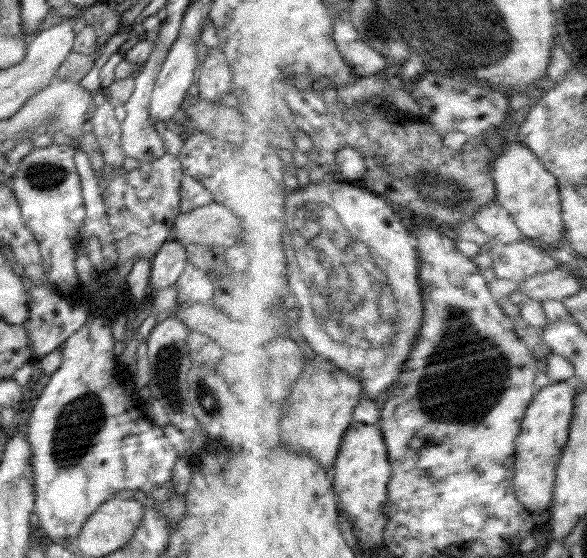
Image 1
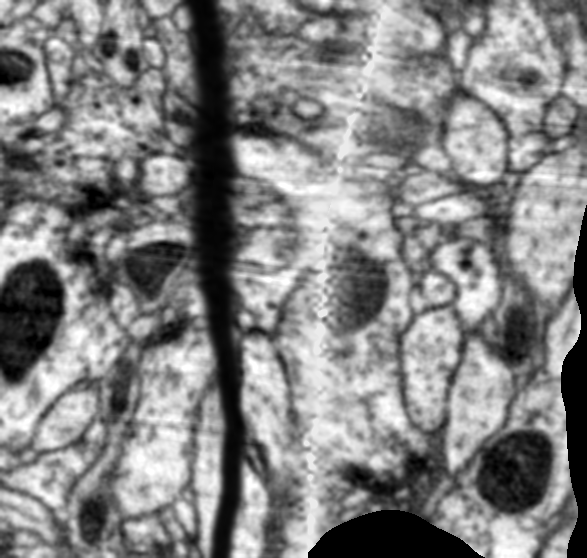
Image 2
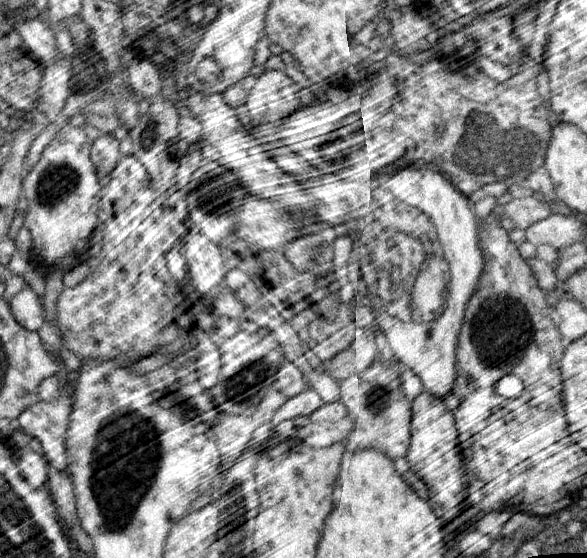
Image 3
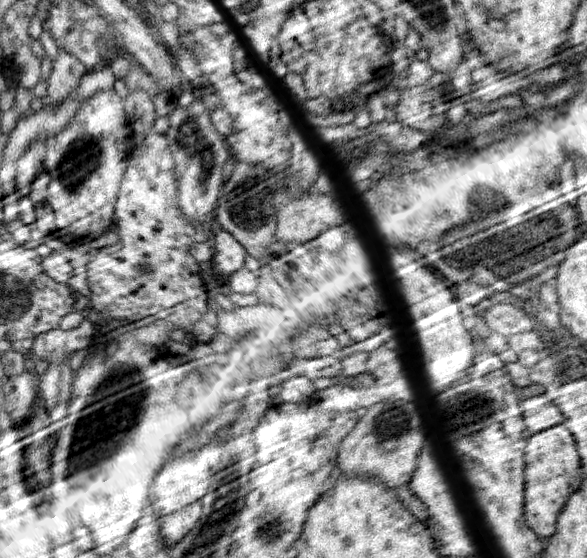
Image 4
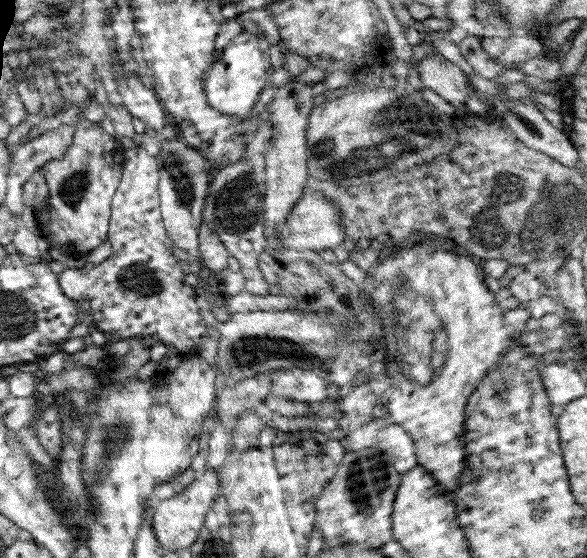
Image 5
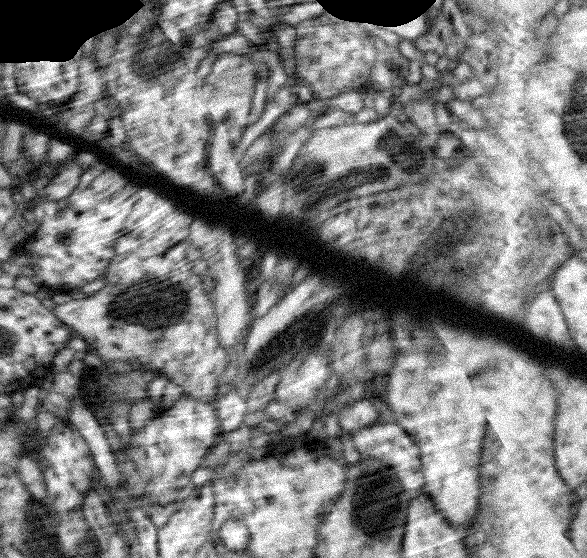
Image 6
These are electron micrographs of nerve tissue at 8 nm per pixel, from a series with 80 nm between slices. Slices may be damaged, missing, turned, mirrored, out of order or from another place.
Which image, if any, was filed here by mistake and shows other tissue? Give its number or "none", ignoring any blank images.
none

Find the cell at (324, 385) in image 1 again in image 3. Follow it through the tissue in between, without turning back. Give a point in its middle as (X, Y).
(376, 414)

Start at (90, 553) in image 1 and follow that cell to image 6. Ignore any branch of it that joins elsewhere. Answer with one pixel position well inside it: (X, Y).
(176, 543)

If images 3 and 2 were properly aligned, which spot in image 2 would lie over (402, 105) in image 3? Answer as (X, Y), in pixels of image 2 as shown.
(263, 79)

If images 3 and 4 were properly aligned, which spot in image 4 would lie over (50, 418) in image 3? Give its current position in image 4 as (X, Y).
(62, 346)

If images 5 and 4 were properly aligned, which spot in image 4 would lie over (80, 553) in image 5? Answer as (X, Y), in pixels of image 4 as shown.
(72, 534)

